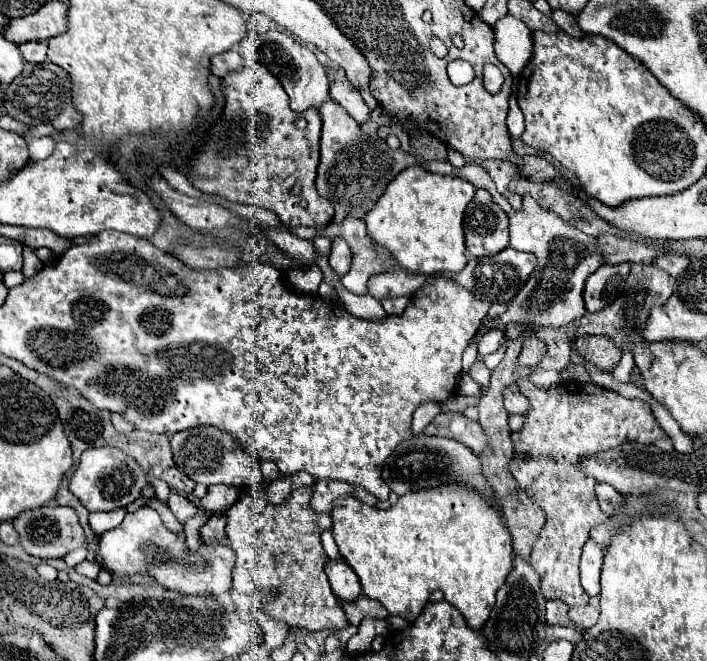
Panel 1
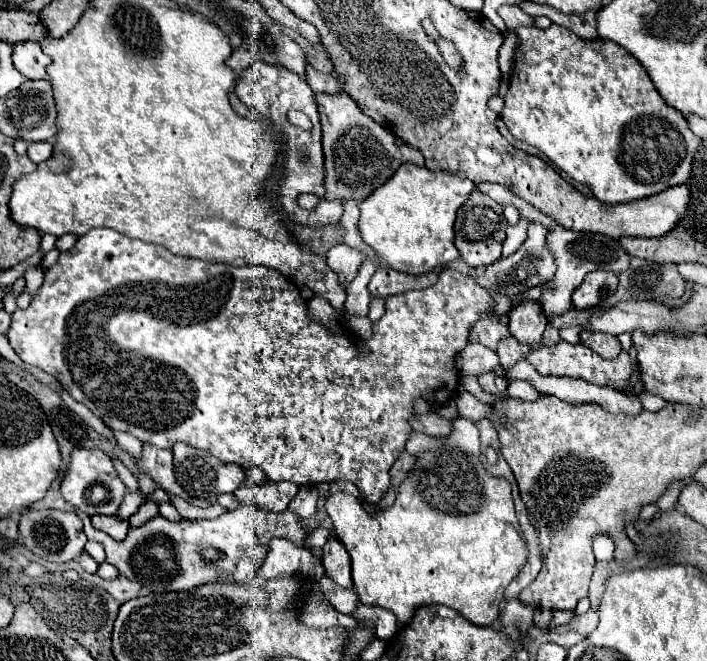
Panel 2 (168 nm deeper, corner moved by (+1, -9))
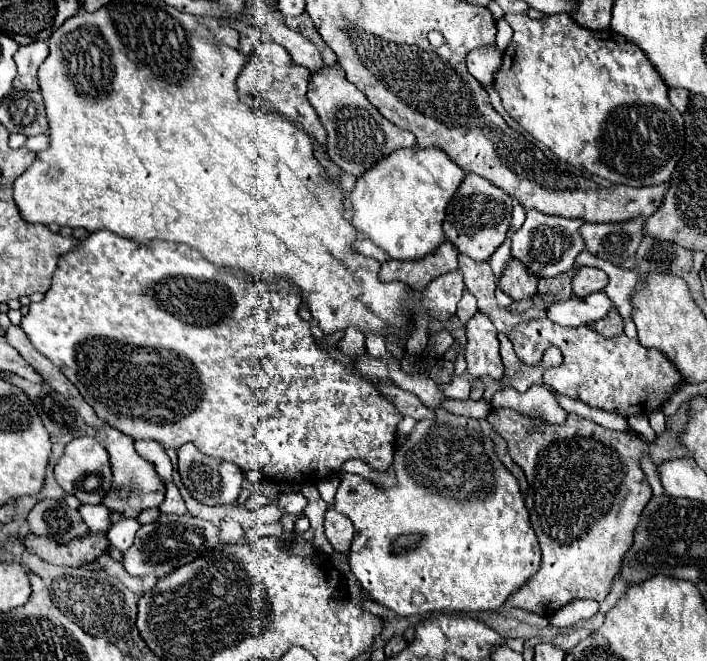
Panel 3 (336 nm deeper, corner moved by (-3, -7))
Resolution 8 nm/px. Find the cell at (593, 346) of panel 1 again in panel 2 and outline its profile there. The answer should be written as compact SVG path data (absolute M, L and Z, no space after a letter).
M583 331L581 333L581 343L603 355L605 359L613 359L621 351L621 343L615 335L607 333L593 333L593 331Z

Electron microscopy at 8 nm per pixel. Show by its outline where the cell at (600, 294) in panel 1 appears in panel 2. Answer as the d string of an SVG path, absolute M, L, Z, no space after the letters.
M591 271L585 275L583 283L573 291L573 307L593 309L617 287L617 275L611 271Z

